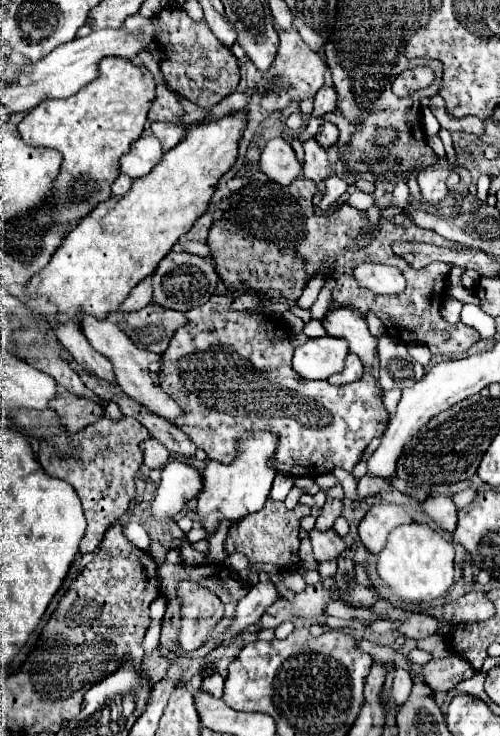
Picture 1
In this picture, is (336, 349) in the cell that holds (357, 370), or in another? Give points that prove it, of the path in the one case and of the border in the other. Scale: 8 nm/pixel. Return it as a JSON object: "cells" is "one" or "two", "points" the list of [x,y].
{"cells":"two","points":[[328,380],[329,377],[331,377],[331,375],[342,373],[344,371],[344,362],[346,361],[347,355],[350,352]]}

